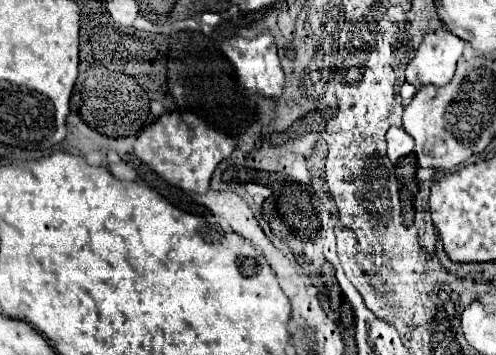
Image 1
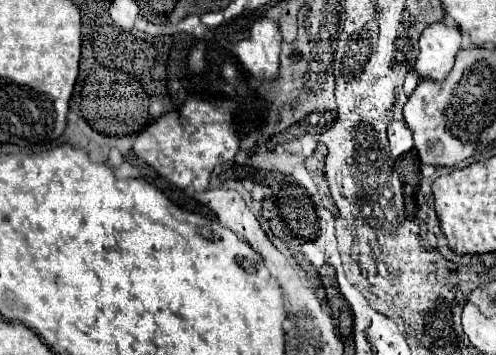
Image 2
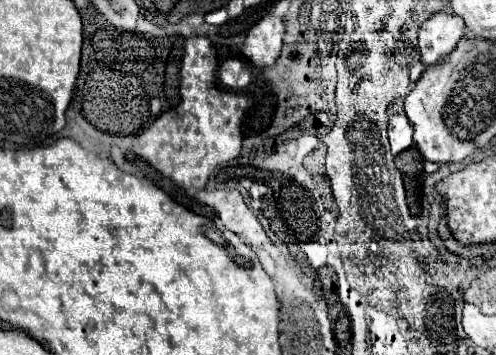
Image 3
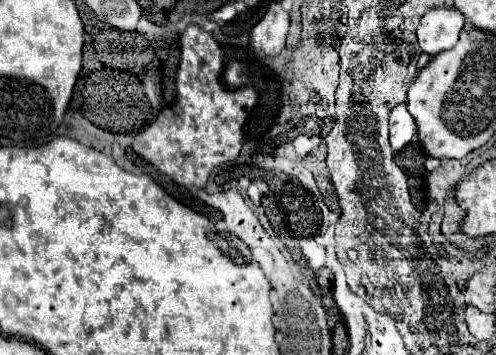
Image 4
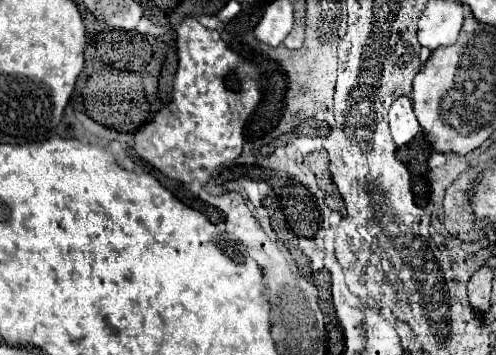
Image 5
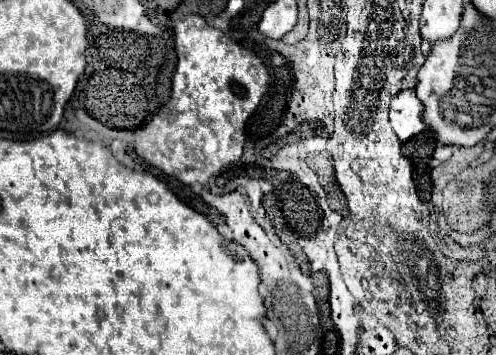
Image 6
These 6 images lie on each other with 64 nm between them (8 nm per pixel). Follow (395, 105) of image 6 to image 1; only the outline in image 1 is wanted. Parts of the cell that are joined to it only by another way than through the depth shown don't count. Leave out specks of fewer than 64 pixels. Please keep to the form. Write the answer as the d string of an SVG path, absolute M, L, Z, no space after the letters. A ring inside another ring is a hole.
M402 126L388 128L386 140L388 140L388 158L392 162L414 150L414 140L412 140L412 136L408 136L408 132L402 130Z

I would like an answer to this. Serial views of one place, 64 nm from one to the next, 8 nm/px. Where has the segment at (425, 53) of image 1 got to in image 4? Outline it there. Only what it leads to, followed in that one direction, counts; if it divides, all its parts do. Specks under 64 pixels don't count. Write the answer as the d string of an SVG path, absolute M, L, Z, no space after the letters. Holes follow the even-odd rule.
M430 8L422 16L416 32L422 52L436 56L438 52L452 48L458 42L458 34L464 28L464 24L466 20L464 16L460 16L460 12L456 12L456 8Z

